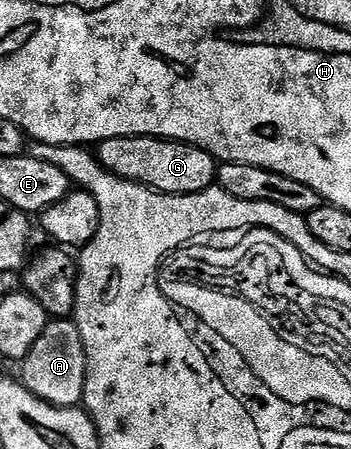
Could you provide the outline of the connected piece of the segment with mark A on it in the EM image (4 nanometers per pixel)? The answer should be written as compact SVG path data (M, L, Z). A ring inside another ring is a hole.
M59 317L48 322L45 333L37 337L37 345L21 360L23 375L21 382L47 403L58 407L78 407L83 401L85 377L87 376L87 358L81 341L81 333L70 318Z

